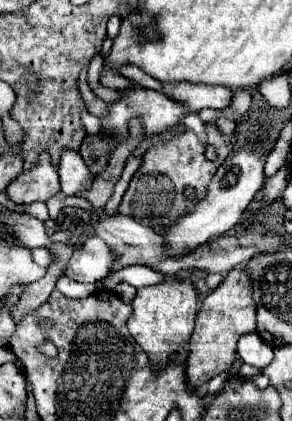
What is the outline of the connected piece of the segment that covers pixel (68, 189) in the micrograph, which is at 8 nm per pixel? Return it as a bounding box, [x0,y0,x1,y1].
[59,149,91,195]

